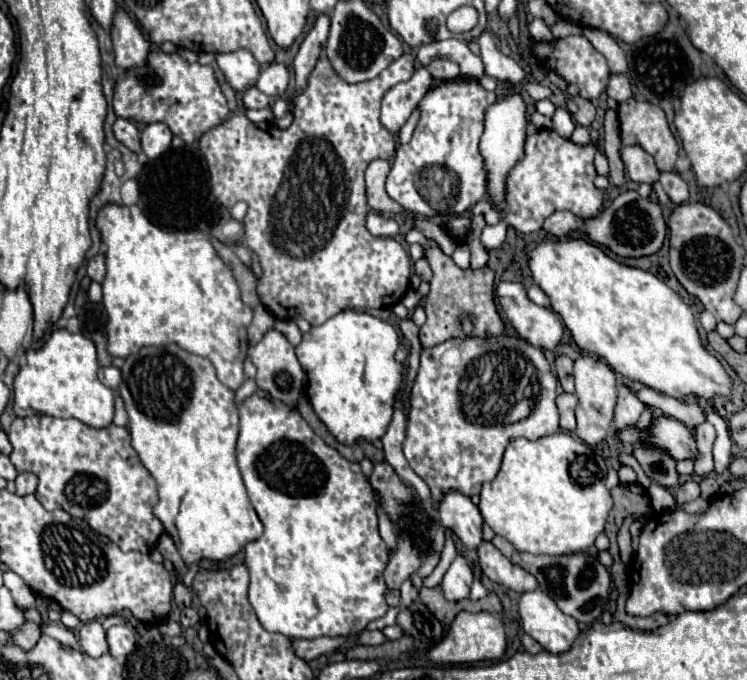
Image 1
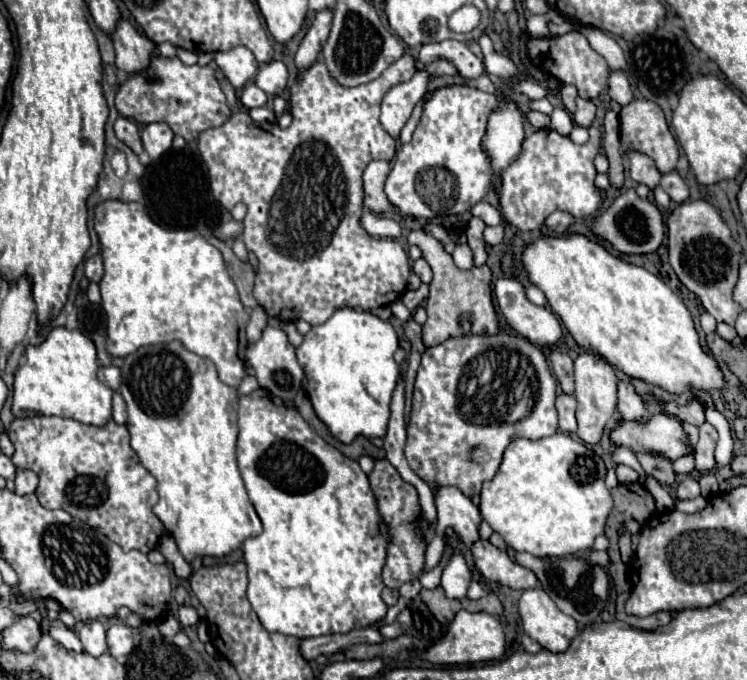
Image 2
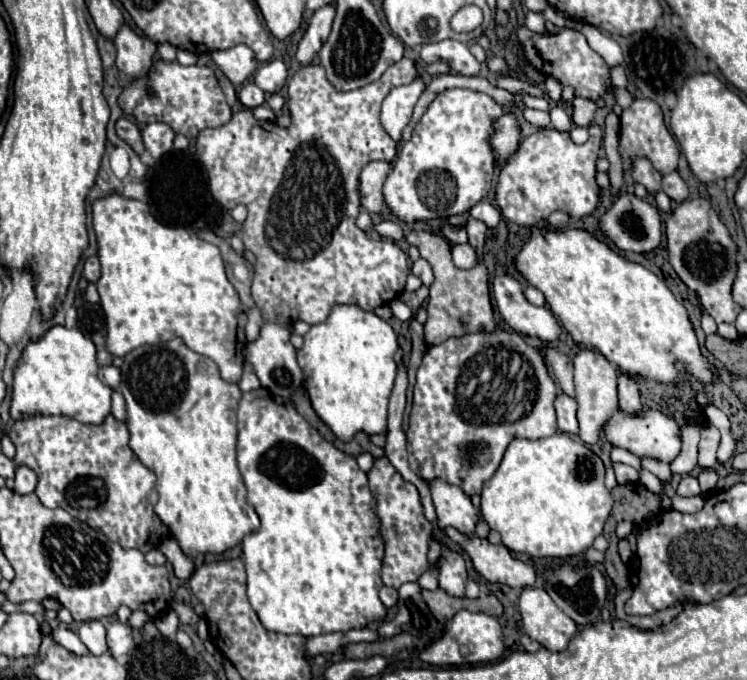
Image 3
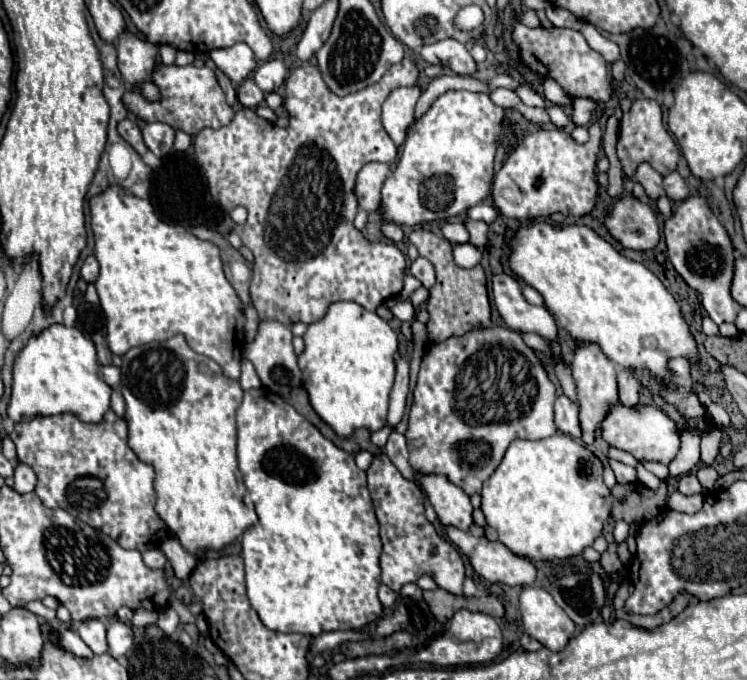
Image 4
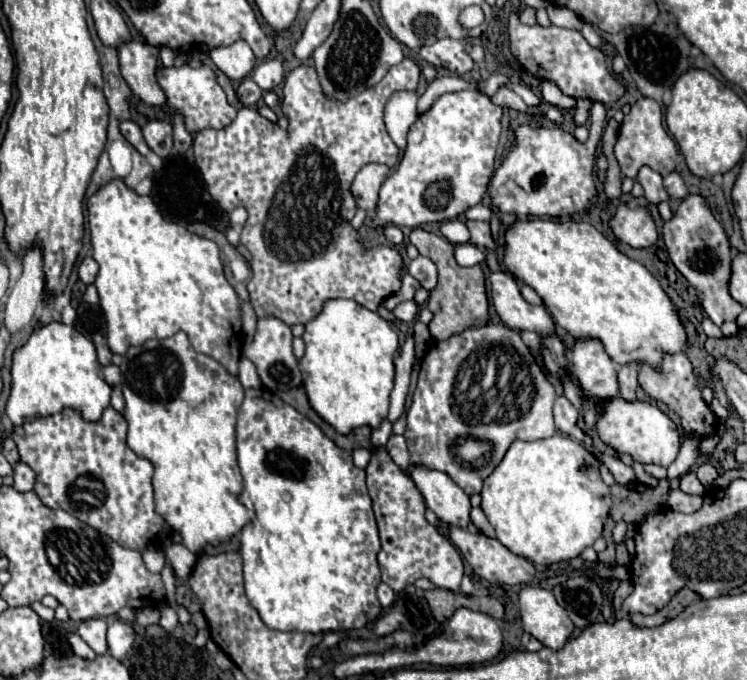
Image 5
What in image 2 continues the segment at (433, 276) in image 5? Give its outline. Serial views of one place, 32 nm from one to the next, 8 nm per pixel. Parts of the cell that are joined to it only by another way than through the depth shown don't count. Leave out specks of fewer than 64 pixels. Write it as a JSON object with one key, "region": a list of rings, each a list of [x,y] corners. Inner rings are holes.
{"region":[[[424,258],[416,260],[414,266],[412,266],[412,270],[414,270],[414,274],[416,274],[424,284],[430,284],[430,282],[432,282],[432,270],[430,270],[430,266],[428,266],[428,262],[426,262]]]}

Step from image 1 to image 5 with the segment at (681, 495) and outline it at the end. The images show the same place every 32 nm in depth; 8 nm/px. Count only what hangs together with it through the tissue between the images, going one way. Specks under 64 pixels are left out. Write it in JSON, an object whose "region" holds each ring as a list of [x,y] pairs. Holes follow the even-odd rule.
{"region":[[[690,470],[690,472],[686,472],[682,478],[680,478],[680,488],[686,492],[686,494],[704,494],[706,492],[706,488],[700,484],[700,480],[696,478],[696,472],[694,470]]]}

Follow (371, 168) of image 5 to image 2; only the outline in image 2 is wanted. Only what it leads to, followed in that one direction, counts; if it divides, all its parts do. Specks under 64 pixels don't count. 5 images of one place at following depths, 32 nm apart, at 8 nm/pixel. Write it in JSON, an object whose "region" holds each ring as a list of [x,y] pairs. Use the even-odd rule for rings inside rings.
{"region":[[[376,160],[370,162],[364,170],[364,206],[374,214],[390,212],[392,206],[384,194],[384,182],[390,172],[390,164]]]}

